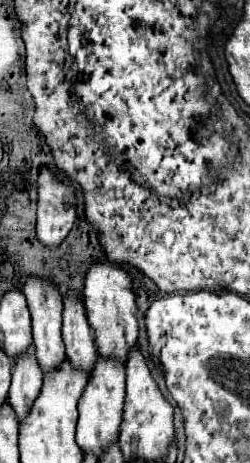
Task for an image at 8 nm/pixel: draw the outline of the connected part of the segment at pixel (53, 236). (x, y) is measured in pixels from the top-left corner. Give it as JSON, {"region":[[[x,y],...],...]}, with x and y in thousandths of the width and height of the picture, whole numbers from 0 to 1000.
{"region":[[[192,363],[160,367],[160,389],[152,389],[152,484],[144,484],[144,505],[168,531],[184,536],[232,536],[256,514],[272,510],[296,475],[304,475],[304,428],[296,428],[296,406],[272,397],[232,393]]]}

